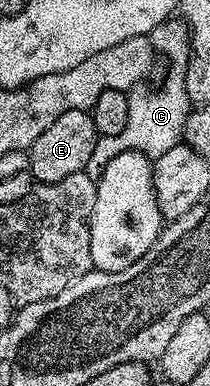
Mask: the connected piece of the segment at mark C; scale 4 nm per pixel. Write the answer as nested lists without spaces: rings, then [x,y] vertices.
[[[173,16],[154,27],[149,38],[155,53],[170,60],[170,75],[164,80],[164,88],[154,90],[146,88],[147,86],[139,86],[130,90],[127,125],[120,134],[99,136],[96,148],[88,160],[85,172],[95,180],[102,177],[108,163],[124,152],[140,152],[155,160],[165,151],[172,150],[173,146],[183,143],[185,139],[187,118],[192,111],[187,92],[187,72],[193,52],[190,30],[185,20]]]

